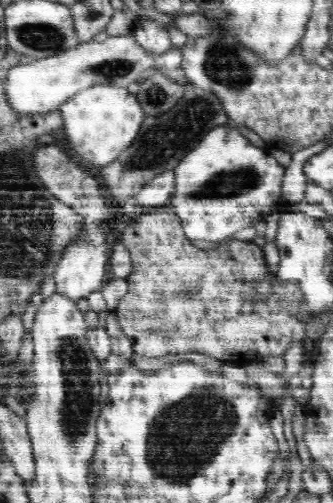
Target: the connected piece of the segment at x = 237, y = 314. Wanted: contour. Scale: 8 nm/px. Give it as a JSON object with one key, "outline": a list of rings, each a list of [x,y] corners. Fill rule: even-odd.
{"outline":[[[170,206],[157,212],[145,211],[129,220],[123,230],[122,242],[129,251],[132,269],[126,278],[129,291],[121,298],[114,313],[125,336],[132,340],[135,355],[159,358],[167,354],[200,352],[211,358],[229,360],[237,366],[247,366],[263,356],[283,356],[291,344],[303,341],[306,326],[288,316],[287,312],[282,312],[276,302],[277,298],[301,300],[299,285],[290,282],[289,289],[279,289],[276,277],[269,277],[263,249],[253,241],[229,239],[222,243],[222,248],[201,250],[185,236],[181,221]],[[263,280],[270,280],[271,286],[276,288],[273,297],[272,290],[269,290],[269,296],[261,300],[257,288]],[[248,299],[255,306],[250,314],[245,315],[241,308]]]}

